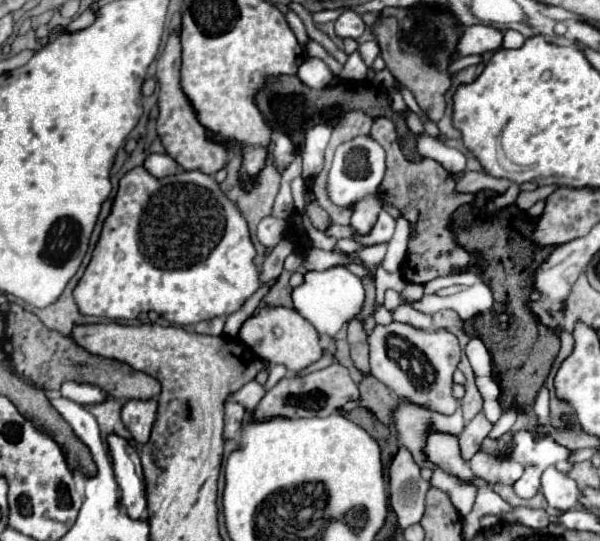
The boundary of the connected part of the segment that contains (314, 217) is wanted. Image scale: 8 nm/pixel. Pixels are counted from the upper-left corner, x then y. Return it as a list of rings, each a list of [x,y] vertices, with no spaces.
[[[307,180],[307,188],[305,188],[305,200],[307,200],[307,214],[309,214],[309,220],[311,224],[317,228],[317,230],[325,230],[327,226],[331,226],[329,222],[329,216],[327,212],[317,204],[313,192],[311,192],[311,180]]]

